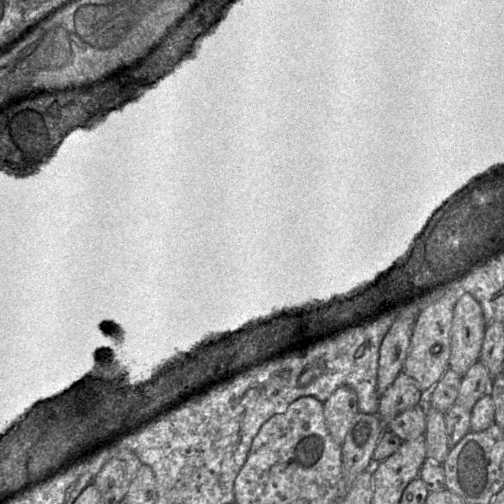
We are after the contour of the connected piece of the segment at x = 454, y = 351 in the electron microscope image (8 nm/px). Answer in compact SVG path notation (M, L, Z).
M463 294L455 304L451 327L449 368L463 377L480 359L487 323L482 307L470 294Z

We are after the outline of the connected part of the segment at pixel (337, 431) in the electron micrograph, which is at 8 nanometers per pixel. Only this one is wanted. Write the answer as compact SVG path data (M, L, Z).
M348 386L339 387L323 403L323 412L331 437L342 445L354 417L359 412L356 392Z

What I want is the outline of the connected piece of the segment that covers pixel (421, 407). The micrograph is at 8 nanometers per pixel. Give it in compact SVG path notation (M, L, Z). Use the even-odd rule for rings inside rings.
M426 403L416 405L396 416L386 425L402 441L424 436L426 431Z

